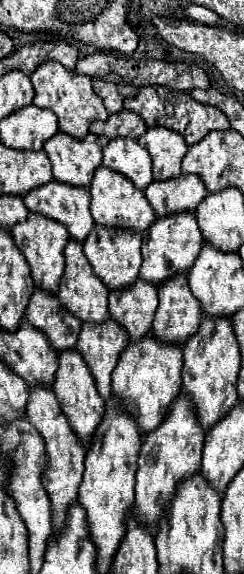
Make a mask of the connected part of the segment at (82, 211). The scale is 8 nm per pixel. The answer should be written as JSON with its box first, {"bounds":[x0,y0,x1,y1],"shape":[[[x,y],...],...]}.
{"bounds":[24,181,94,241],"shape":[[[50,181],[48,185],[40,185],[40,189],[32,189],[32,193],[24,197],[24,205],[28,211],[42,213],[66,225],[70,237],[78,241],[84,241],[94,227],[90,215],[90,193],[86,187]]]}

